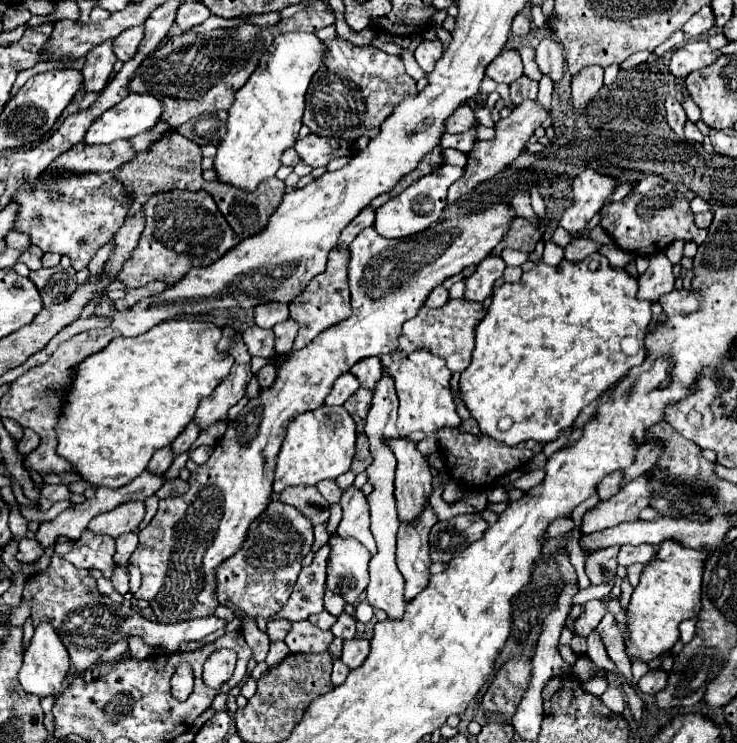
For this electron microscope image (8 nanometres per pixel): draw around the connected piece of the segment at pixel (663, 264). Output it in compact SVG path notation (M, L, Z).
M665 254L651 256L649 270L639 276L639 300L651 300L657 302L663 294L669 294L675 286L675 276L673 276L673 264L667 260Z

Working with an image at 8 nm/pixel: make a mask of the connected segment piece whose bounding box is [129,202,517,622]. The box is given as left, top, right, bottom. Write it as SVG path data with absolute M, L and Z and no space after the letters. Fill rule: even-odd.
M501 202L501 204L493 204L491 208L487 208L487 210L483 210L483 212L475 212L475 214L467 214L467 216L457 216L457 218L451 218L451 220L441 220L441 222L433 224L433 228L427 228L425 232L421 232L421 234L417 234L417 236L409 236L409 238L405 238L405 240L385 240L383 236L379 236L379 234L375 232L375 228L365 228L365 232L361 232L361 234L349 244L349 250L351 250L349 288L351 288L351 310L353 310L351 316L349 316L347 320L343 320L341 324L335 324L335 326L323 330L323 332L317 334L317 338L313 338L305 348L295 350L295 352L291 352L291 354L287 356L287 360L279 366L277 378L275 378L275 382L271 384L271 388L265 388L265 390L261 392L263 396L259 396L259 398L255 398L255 400L249 400L249 402L245 404L245 408L237 414L237 418L231 420L231 422L227 424L227 432L223 434L223 438L213 446L211 458L209 458L203 466L197 466L197 470L191 472L191 476L189 476L189 486L191 486L189 492L183 494L183 496L177 496L177 498L159 500L159 510L157 510L157 514L155 514L153 520L139 532L139 546L137 546L137 550L135 550L135 552L131 554L131 558L129 558L129 564L137 566L137 568L141 570L141 574L143 574L143 584L141 584L141 588L135 592L135 598L137 598L137 600L147 600L149 606L153 608L153 612L157 614L159 622L177 622L177 620L201 618L201 616L211 616L211 614L215 612L215 608L219 606L219 602L217 602L217 594L215 594L217 580L213 578L213 568L217 568L217 564L221 564L221 560L227 560L229 556L233 556L233 552L237 552L237 548L241 548L241 544L245 542L245 532L247 532L249 524L251 524L251 522L267 508L267 504L271 502L271 486L273 486L273 474L275 474L275 460L277 460L277 454L279 454L279 446L281 446L281 442L283 442L283 438L285 438L287 424L289 424L295 416L323 406L327 394L331 392L333 382L335 382L341 374L349 372L353 364L357 364L359 360L369 358L369 356L381 356L381 354L389 354L389 352L397 350L397 338L399 338L399 334L401 334L403 322L407 322L409 318L417 316L417 312L419 312L419 308L425 304L425 298L429 296L429 292L431 292L435 286L439 286L445 278L451 278L451 276L463 272L467 266L479 264L485 256L489 256L491 250L507 236L509 228L511 228L511 222L513 222L515 218L517 218L515 208L513 208L511 204L507 204L507 202Z

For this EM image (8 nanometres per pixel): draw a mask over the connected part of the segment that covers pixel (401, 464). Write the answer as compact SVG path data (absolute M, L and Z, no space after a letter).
M385 438L385 444L397 458L395 466L395 502L399 520L415 520L431 496L431 472L425 456L409 438Z

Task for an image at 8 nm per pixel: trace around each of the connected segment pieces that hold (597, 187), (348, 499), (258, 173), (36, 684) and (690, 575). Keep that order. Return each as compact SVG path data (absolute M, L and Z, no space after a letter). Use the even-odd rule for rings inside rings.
M587 168L581 176L573 180L573 206L567 208L561 216L561 226L575 238L585 228L587 222L599 212L607 200L611 198L613 190L617 188L617 182L609 176L597 174L595 170Z
M349 486L345 492L343 492L343 498L341 498L341 508L343 508L343 520L337 528L337 534L339 536L353 536L357 538L371 554L377 552L375 548L375 540L373 540L373 534L369 530L369 504L367 504L367 498L365 494L355 488L355 486Z
M287 32L275 38L269 52L263 54L257 70L235 94L235 102L229 108L227 134L217 146L213 164L219 182L253 192L261 180L275 176L281 168L281 154L287 148L293 148L299 138L305 92L321 66L323 54L325 44L315 34Z
M43 622L35 628L35 634L29 642L29 646L25 648L25 654L23 654L23 666L19 670L19 682L23 686L23 690L27 694L35 694L39 698L45 698L45 696L59 696L61 688L63 688L63 678L67 676L69 672L69 654L67 654L67 648L63 646L57 630Z
M661 544L657 560L643 570L625 610L625 650L629 658L651 662L673 648L679 640L679 624L687 618L695 618L701 610L701 576L707 556L709 552L693 552L691 548L681 548L681 544Z

